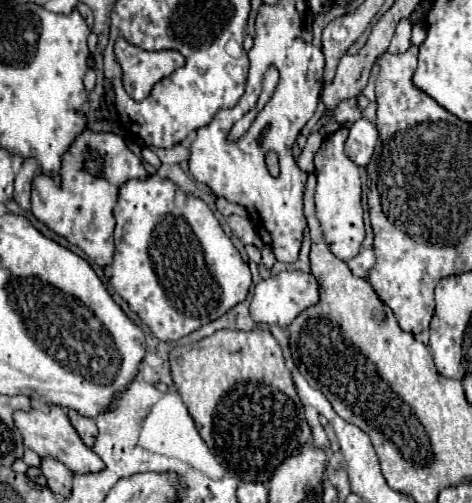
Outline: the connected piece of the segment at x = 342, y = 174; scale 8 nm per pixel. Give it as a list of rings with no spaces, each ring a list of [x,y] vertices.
[[[338,128],[334,134],[326,136],[322,148],[318,150],[314,164],[316,164],[316,218],[320,220],[324,240],[330,246],[332,254],[340,260],[350,260],[360,252],[364,242],[364,210],[362,210],[362,192],[360,192],[360,174],[358,166],[344,154],[344,140],[348,136],[348,128]]]

